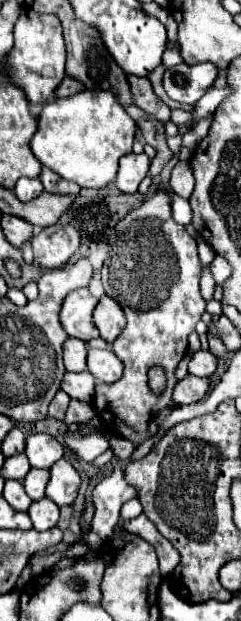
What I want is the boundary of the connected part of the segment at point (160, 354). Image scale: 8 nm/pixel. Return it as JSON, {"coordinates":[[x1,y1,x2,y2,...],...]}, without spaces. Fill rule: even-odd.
{"coordinates":[[159,189,141,207,131,209,113,229,109,237,109,253,101,269,101,281,103,281,105,293,121,305,127,317,125,329,113,343,113,353,123,361,125,373,113,385,97,385,95,399,93,399,93,405,97,409,97,415,101,417,103,427,109,429,111,433,121,435,125,439,133,439,135,443,141,443,143,439,157,433,159,421,165,419,175,407,175,403,171,401,171,393,177,383,173,369,187,353,187,335,195,329,195,323,205,313,205,299,201,297,201,291,199,291,199,277,201,277,201,265,197,257,197,243,183,225,173,221,171,195,167,189],[151,367,163,367,169,373,169,387,161,395,155,395,149,389,147,373]]}

